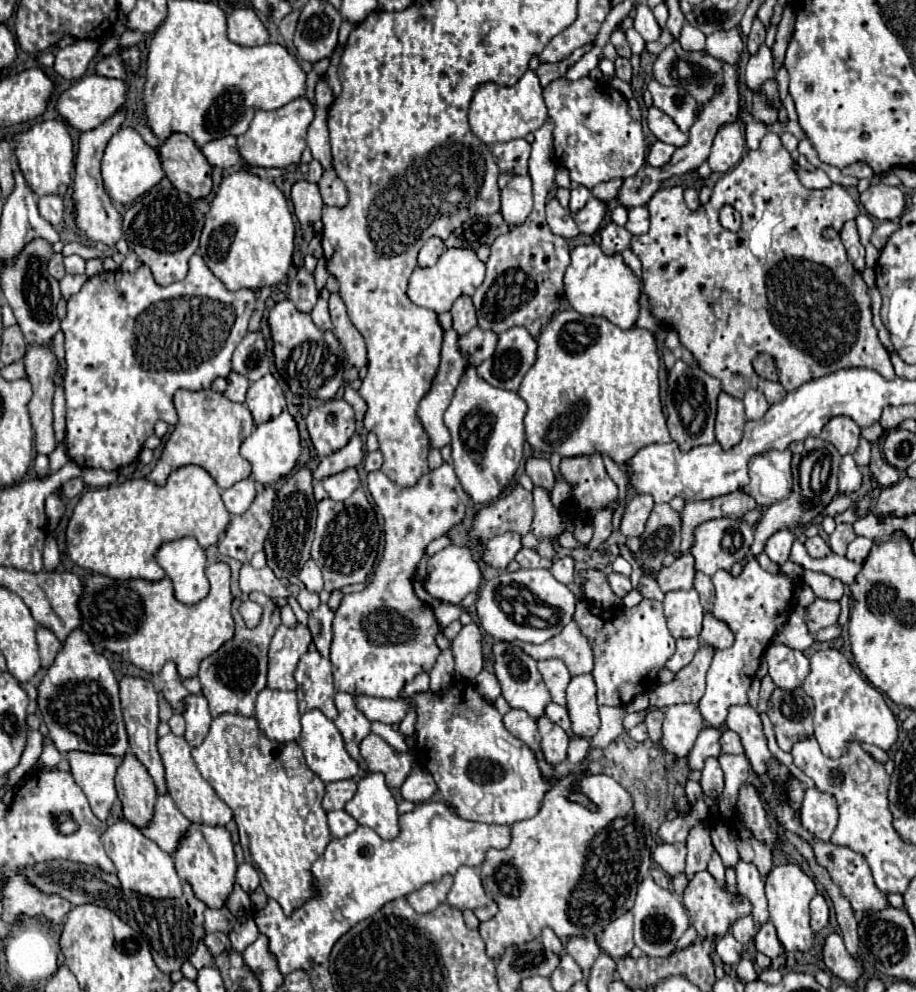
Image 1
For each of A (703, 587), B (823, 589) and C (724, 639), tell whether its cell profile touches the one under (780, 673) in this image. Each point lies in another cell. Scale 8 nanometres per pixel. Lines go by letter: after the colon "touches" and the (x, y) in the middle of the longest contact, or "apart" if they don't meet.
A: apart
B: apart
C: apart

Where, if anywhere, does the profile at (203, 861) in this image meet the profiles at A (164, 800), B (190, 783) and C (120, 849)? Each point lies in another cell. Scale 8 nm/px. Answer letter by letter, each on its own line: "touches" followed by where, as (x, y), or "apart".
A: touches (181, 836)
B: touches (208, 824)
C: touches (175, 868)

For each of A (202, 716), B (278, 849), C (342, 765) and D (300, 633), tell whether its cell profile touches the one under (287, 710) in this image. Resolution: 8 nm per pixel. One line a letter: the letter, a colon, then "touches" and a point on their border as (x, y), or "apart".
A: apart
B: touches (267, 736)
C: touches (301, 727)
D: touches (279, 689)

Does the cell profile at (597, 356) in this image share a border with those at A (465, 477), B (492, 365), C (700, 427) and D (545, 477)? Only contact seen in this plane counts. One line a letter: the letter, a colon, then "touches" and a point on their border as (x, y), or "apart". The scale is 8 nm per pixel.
A: touches (524, 413)
B: touches (530, 367)
C: touches (668, 429)
D: touches (541, 454)

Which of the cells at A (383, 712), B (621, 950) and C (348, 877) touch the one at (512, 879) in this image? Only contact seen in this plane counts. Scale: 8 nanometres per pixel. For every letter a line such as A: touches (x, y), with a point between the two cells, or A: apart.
A: touches (538, 809)
B: touches (611, 920)
C: touches (497, 848)

